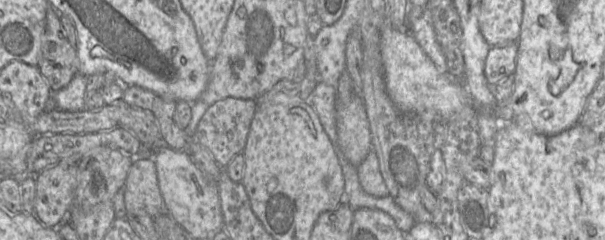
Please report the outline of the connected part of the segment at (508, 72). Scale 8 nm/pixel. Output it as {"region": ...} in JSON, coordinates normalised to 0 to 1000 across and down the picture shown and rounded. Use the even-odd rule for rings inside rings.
{"region":[[[855,175],[812,196],[803,233],[800,313],[812,358],[846,321],[853,288]]]}

